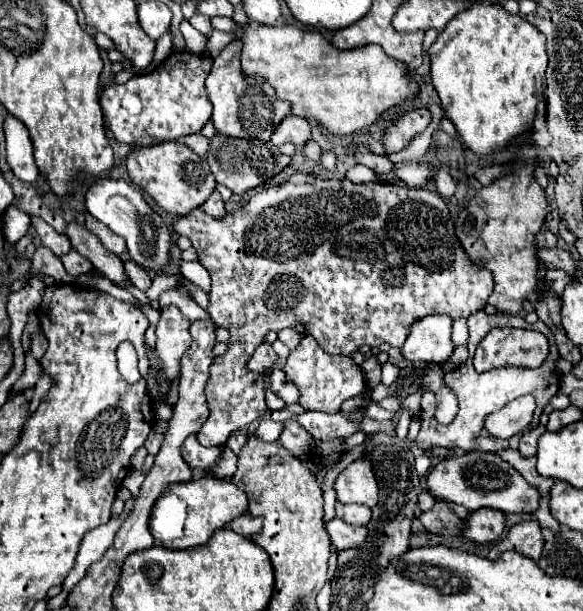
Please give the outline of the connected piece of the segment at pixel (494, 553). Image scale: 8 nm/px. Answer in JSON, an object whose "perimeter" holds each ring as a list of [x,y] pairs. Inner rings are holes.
{"perimeter":[[[537,521],[517,523],[517,525],[509,527],[507,533],[503,535],[503,539],[491,549],[489,559],[499,559],[505,551],[517,549],[525,557],[529,557],[533,561],[539,561],[543,545],[545,545],[545,539],[541,535],[541,527],[539,527]]]}

